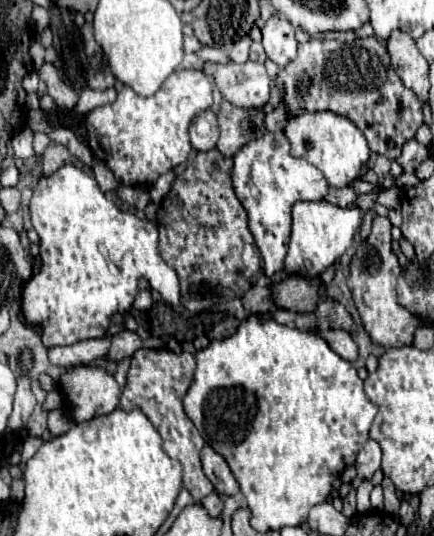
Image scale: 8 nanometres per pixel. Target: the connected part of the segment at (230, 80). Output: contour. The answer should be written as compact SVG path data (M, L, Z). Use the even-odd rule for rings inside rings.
M204 62L204 74L214 76L222 96L240 108L262 108L270 100L270 80L264 64Z

